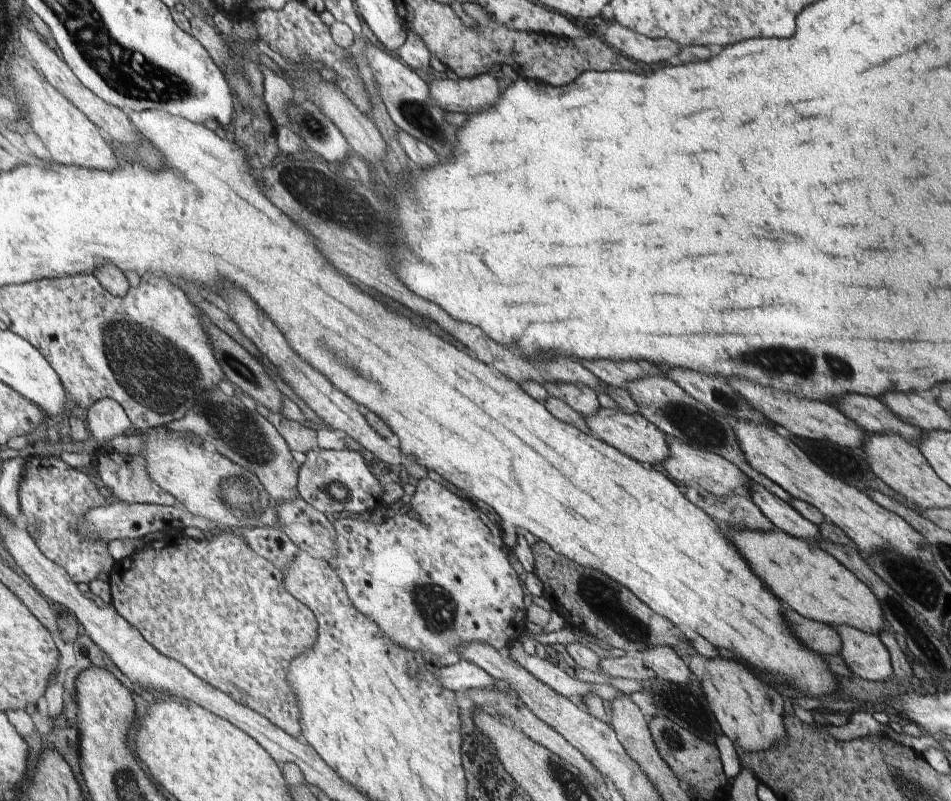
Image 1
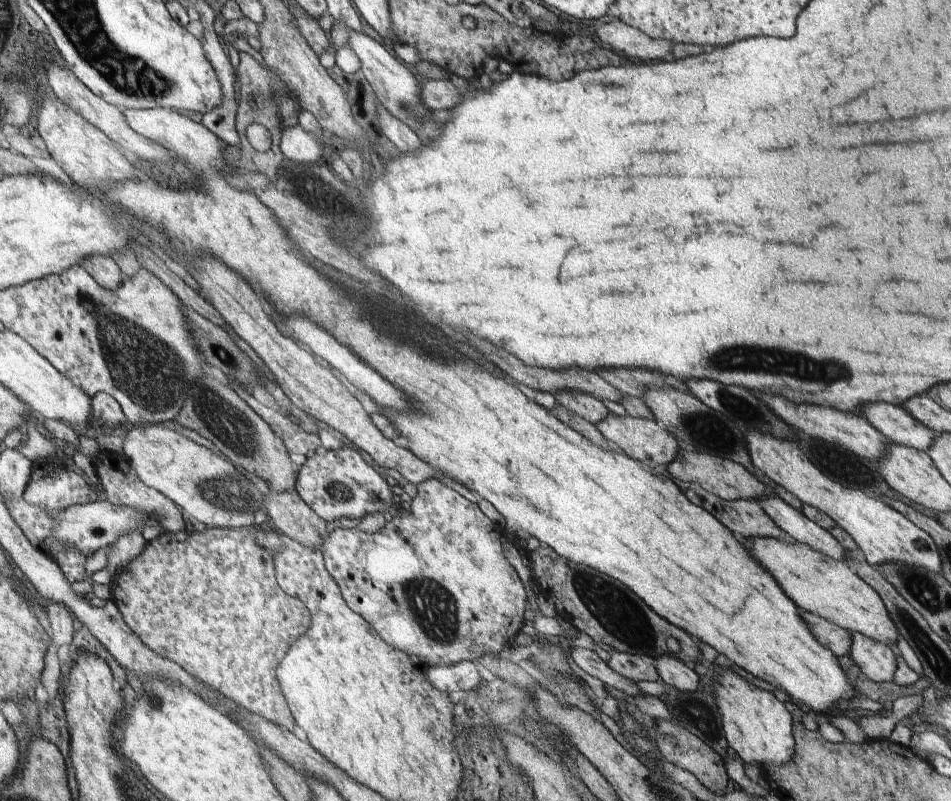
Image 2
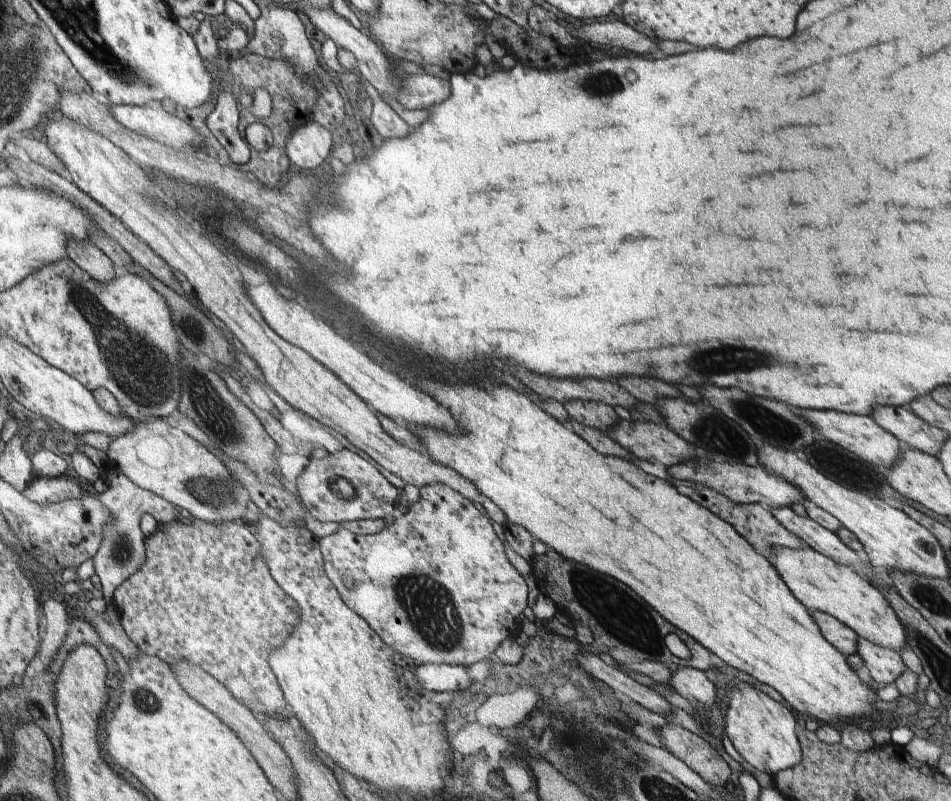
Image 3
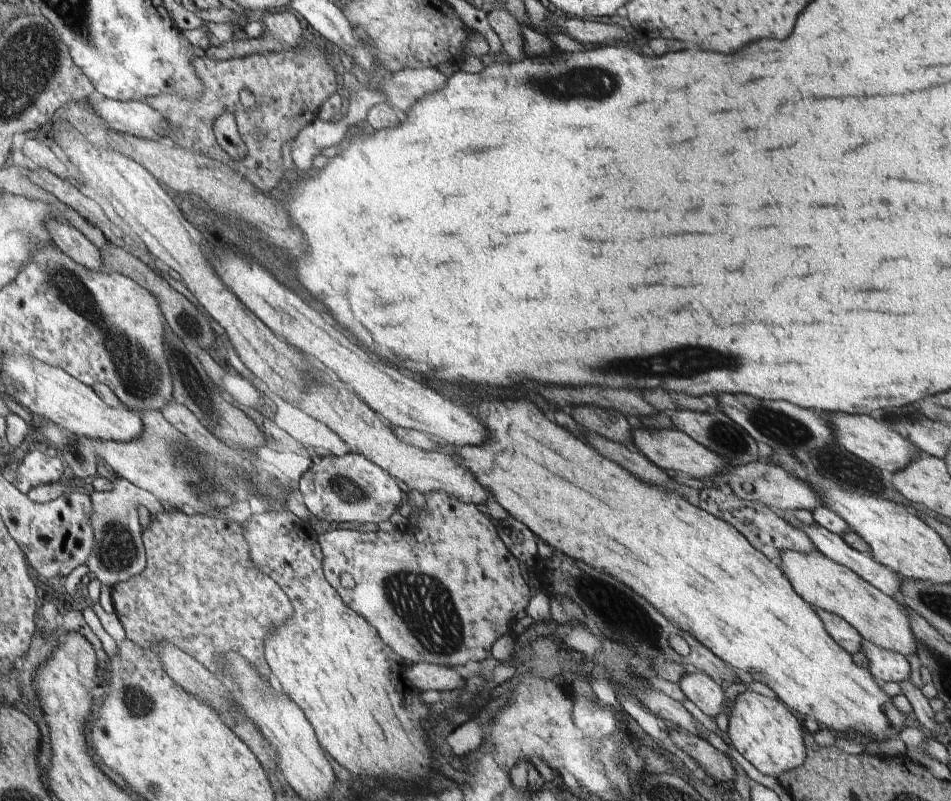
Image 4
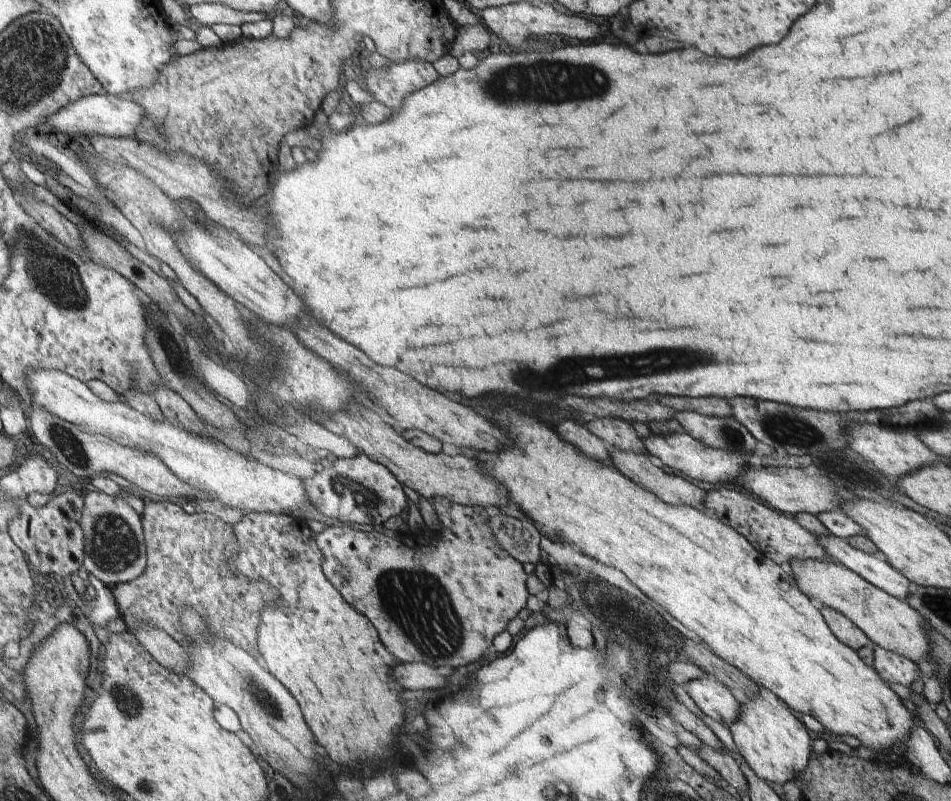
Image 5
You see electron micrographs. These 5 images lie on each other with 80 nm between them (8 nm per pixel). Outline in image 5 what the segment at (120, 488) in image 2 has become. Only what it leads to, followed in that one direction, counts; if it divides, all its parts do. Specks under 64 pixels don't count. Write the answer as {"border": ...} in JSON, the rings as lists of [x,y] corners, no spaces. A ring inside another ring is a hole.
{"border":[[[135,485],[124,487],[121,493],[114,496],[100,492],[96,488],[84,496],[82,528],[85,534],[85,557],[83,566],[89,574],[110,587],[134,580],[144,572],[147,565],[141,516],[128,505],[125,493],[139,497],[145,504],[151,501],[148,497],[141,498]]]}

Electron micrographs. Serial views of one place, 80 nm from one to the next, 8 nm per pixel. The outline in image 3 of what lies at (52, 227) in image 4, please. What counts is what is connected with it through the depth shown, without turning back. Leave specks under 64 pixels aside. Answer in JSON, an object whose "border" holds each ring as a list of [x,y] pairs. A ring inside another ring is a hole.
{"border":[[[72,241],[71,245],[67,246],[67,256],[75,263],[79,263],[93,279],[109,283],[116,278],[112,260],[101,249],[88,241],[81,243]]]}

